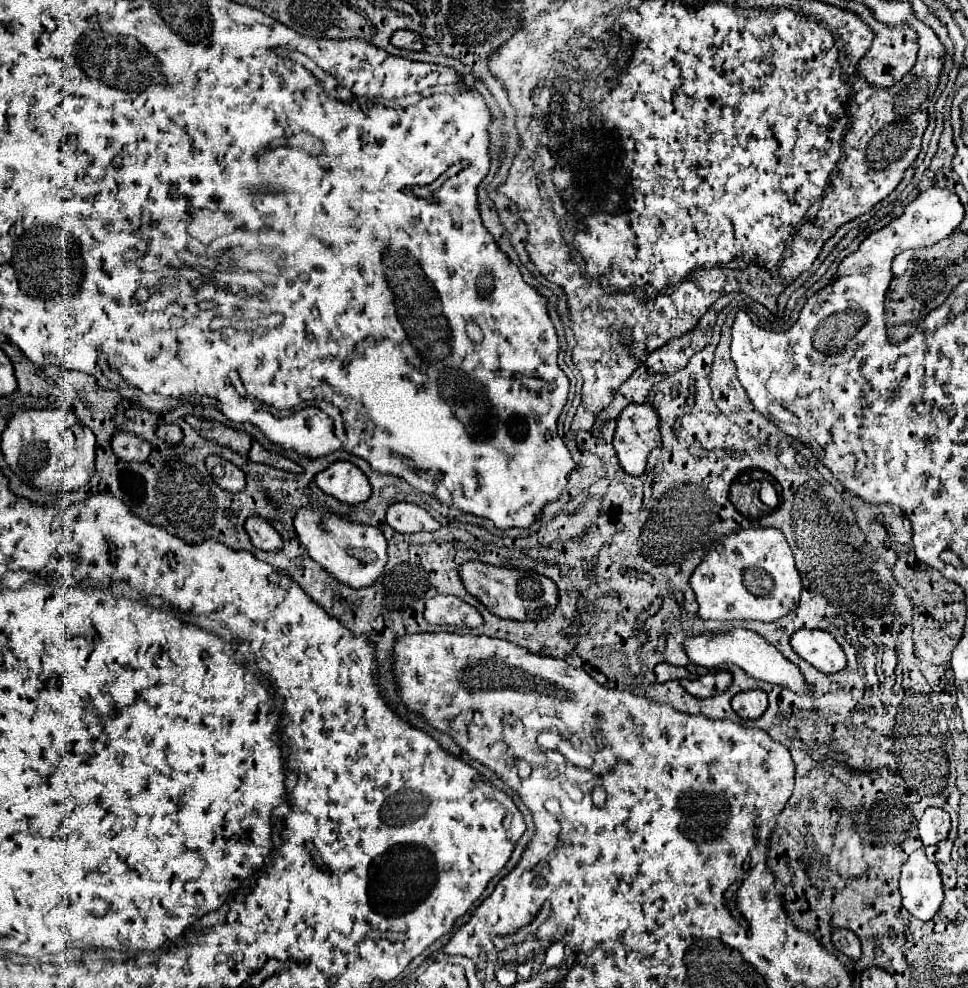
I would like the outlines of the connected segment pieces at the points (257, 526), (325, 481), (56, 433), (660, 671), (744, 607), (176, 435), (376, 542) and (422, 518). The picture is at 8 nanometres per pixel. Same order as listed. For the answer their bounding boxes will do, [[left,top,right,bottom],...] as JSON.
[[244,516,282,550],[316,460,372,504],[2,408,96,492],[656,664,696,682],[690,528,802,622],[156,424,182,444],[294,508,388,588],[386,502,440,534]]

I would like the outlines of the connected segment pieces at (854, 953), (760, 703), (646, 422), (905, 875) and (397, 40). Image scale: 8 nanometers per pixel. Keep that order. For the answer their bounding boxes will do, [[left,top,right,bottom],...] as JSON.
[[832,928,860,960],[732,690,768,720],[612,404,662,476],[900,850,944,920],[390,30,424,52]]

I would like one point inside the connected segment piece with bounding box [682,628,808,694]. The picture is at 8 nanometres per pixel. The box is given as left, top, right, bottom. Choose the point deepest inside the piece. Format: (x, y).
(750, 651)

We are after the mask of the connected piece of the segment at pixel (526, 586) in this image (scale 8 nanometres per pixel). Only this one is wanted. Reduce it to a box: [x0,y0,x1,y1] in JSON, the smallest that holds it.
[460,560,558,620]

